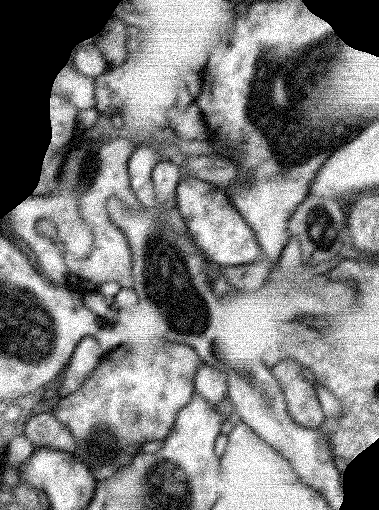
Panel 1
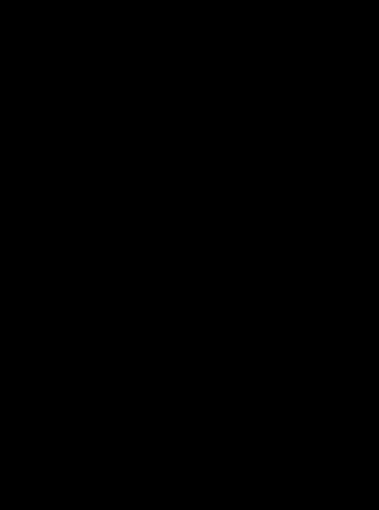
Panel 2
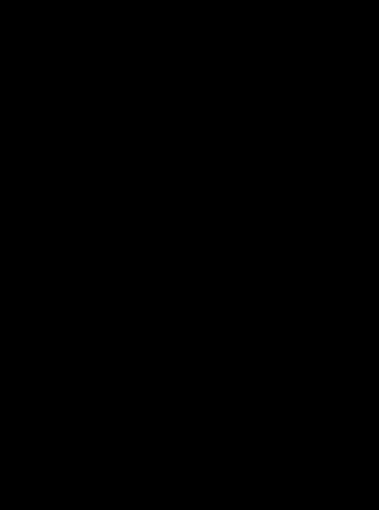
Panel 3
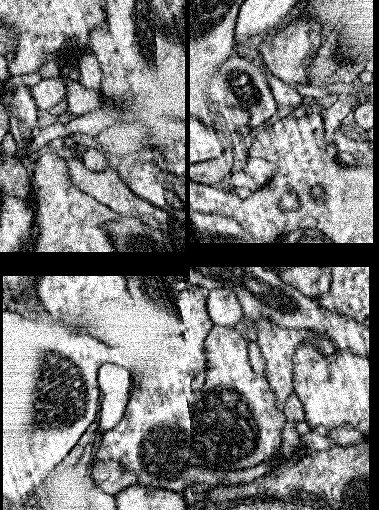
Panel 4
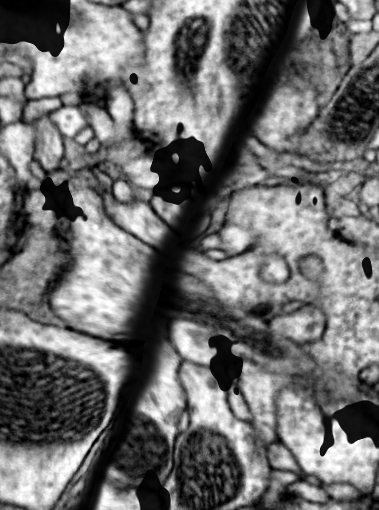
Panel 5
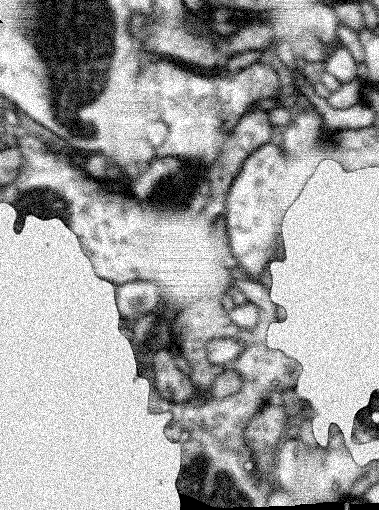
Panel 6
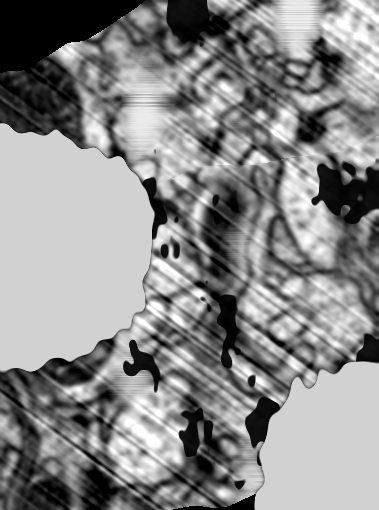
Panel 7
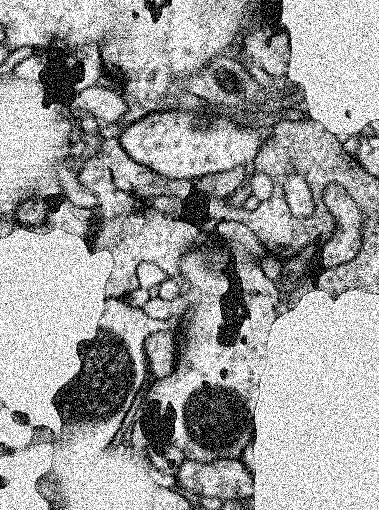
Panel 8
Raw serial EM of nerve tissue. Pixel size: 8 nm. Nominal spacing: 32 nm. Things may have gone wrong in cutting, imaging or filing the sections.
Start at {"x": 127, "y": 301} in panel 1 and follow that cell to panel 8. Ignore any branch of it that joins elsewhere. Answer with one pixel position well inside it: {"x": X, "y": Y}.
{"x": 169, "y": 290}

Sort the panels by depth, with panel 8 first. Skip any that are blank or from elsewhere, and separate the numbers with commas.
8, 7, 6, 5, 4, 1

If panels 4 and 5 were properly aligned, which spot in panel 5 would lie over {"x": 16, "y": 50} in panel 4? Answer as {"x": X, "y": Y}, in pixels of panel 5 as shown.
{"x": 33, "y": 72}

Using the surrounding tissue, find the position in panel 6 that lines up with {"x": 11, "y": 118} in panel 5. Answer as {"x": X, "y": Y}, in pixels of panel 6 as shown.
{"x": 340, "y": 14}

